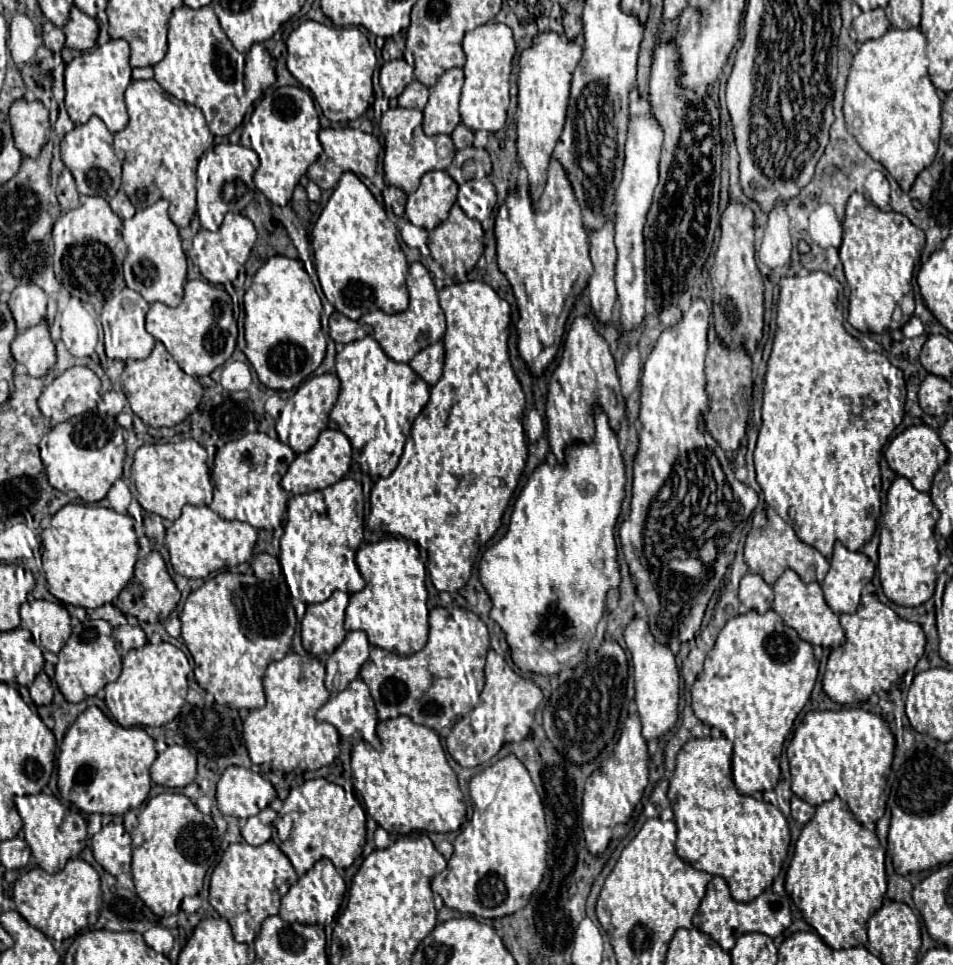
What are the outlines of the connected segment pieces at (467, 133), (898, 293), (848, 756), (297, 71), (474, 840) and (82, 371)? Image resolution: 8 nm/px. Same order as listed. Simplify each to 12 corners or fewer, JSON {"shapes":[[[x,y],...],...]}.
{"shapes":[[[463,123],[455,127],[451,139],[457,149],[473,145],[473,131]],[[853,193],[839,255],[861,333],[913,315],[925,233]],[[863,709],[809,711],[791,791],[875,831],[895,737]],[[305,21],[287,69],[329,121],[373,103],[377,57],[357,27]],[[507,755],[469,783],[473,817],[431,888],[485,919],[523,909],[544,806]],[[71,367],[47,385],[39,409],[63,423],[97,407],[99,377]]]}

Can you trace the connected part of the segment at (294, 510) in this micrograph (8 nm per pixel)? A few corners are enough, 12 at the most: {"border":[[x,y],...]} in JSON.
{"border":[[353,479],[287,507],[278,556],[307,605],[357,593],[364,496]]}

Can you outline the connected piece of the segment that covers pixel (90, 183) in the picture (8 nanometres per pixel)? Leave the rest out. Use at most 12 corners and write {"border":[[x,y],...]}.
{"border":[[99,117],[75,125],[61,159],[81,195],[115,197],[121,161]]}

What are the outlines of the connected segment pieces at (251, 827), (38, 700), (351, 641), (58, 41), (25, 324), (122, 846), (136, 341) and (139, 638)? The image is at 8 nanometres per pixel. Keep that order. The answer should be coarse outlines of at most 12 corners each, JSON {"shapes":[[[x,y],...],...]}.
{"shapes":[[[275,811],[249,817],[241,829],[249,845],[263,845],[273,835]],[[41,671],[29,687],[35,705],[49,705],[53,699],[51,679]],[[349,631],[327,659],[325,687],[341,693],[359,677],[371,645]],[[51,21],[43,25],[43,41],[53,53],[65,45],[63,29]],[[37,285],[11,291],[17,331],[45,319],[47,297]],[[121,823],[91,837],[95,861],[131,873],[131,837]],[[127,287],[105,303],[109,359],[151,355],[149,303]],[[121,625],[114,629],[119,651],[125,655],[147,643],[141,627]]]}

